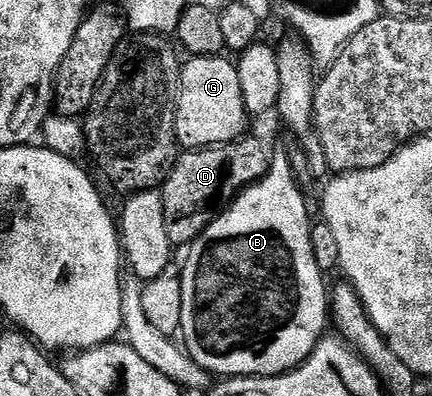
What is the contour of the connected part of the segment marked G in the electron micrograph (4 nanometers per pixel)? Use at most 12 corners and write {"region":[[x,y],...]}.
{"region":[[188,57],[175,135],[184,151],[248,133],[239,68]]}

